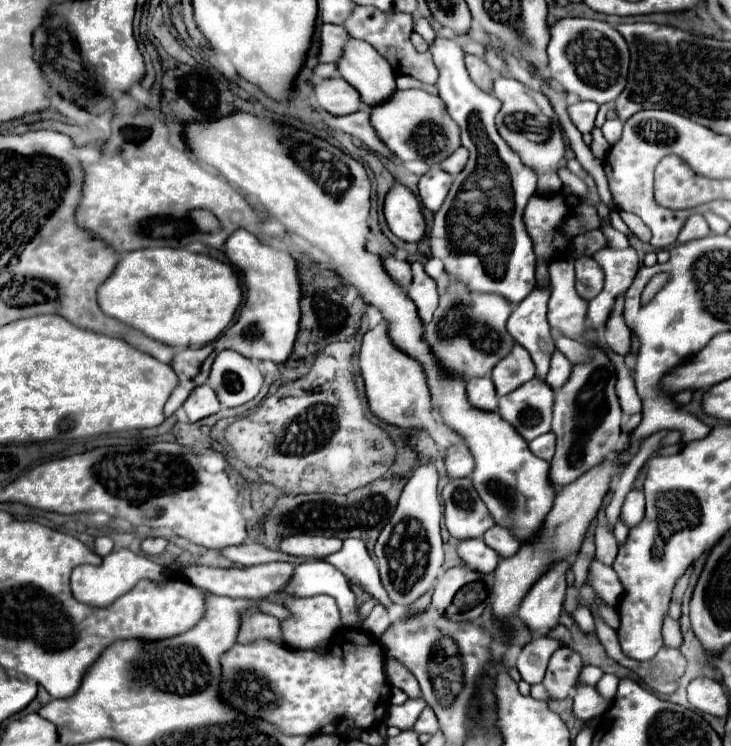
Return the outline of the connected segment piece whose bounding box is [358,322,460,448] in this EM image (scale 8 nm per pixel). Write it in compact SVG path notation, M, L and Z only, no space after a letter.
M380 322L376 328L364 334L358 360L360 360L362 378L364 378L368 408L378 420L382 420L384 424L396 426L396 428L426 430L440 448L448 448L460 442L460 436L456 432L452 432L448 426L444 426L442 422L434 418L434 410L430 404L430 392L426 386L422 366L414 358L406 356L404 352L392 346L386 334L384 322Z

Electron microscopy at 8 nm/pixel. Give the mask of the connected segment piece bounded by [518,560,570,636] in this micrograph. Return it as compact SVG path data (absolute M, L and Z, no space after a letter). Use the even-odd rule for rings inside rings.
M568 560L556 562L524 596L518 618L530 628L530 632L546 636L558 622L562 602L566 596L566 572L570 570Z

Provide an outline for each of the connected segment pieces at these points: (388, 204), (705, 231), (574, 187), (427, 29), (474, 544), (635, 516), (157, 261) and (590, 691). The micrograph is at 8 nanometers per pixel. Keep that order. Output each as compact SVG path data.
M394 184L386 194L384 216L390 230L398 238L406 242L418 242L424 236L426 222L420 210L420 202L404 184Z
M694 214L688 218L688 222L684 224L684 228L680 230L680 236L678 236L678 242L690 242L694 238L704 238L704 236L710 236L710 226L706 224L704 216L700 214Z
M564 164L556 170L556 174L562 178L562 182L564 182L564 186L568 186L576 194L576 196L580 196L580 198L586 198L587 196L587 187L578 176L574 176Z
M418 18L416 20L416 24L414 24L414 30L426 40L426 44L432 44L432 40L436 38L436 34L434 34L434 30L432 30L432 26L424 20L424 18Z
M472 538L472 540L460 540L458 548L456 548L460 560L478 572L490 574L494 572L496 564L498 564L498 554L494 550L490 550L480 538Z
M630 490L628 496L624 498L622 512L620 512L620 520L628 528L632 528L632 526L640 524L642 518L644 518L644 494L640 490Z
M144 248L128 252L104 282L106 284L98 288L98 304L104 314L172 348L210 344L224 332L242 302L240 280L228 262L220 262L206 254L194 254L184 248Z
M578 684L576 690L574 690L574 706L572 706L572 712L578 720L586 722L588 718L592 718L594 714L604 714L606 708L610 704L606 704L602 700L602 696L596 692L594 686L584 686L584 684Z

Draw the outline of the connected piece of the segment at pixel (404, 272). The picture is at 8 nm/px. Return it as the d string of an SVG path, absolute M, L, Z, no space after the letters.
M390 256L390 258L386 258L384 262L390 262L390 264L386 264L386 270L388 270L388 274L404 288L404 290L408 290L410 286L412 286L412 272L410 272L410 264L406 262L406 260L396 260L394 256Z

